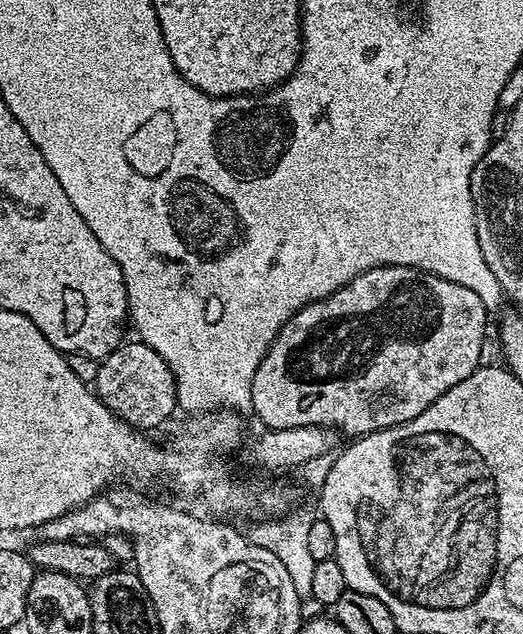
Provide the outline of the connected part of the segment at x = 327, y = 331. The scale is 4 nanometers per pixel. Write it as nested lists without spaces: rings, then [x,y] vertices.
[[[387,265],[366,271],[330,296],[323,297],[320,301],[311,301],[280,328],[274,343],[266,351],[262,363],[258,363],[258,371],[254,371],[251,412],[256,413],[257,419],[262,423],[261,426],[270,429],[320,425],[335,430],[344,437],[346,435],[348,439],[364,437],[368,433],[406,423],[422,415],[422,411],[426,411],[426,407],[430,407],[442,394],[450,391],[454,383],[462,383],[466,375],[480,368],[482,364],[480,356],[484,353],[484,336],[488,333],[488,317],[490,311],[484,306],[482,299],[478,299],[478,295],[470,291],[470,287],[462,287],[450,279],[442,279],[433,273],[423,273],[421,269],[411,269],[401,265]]]

